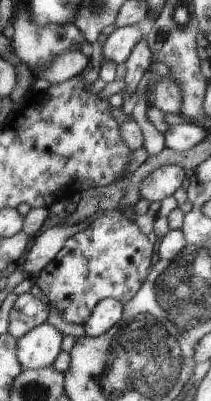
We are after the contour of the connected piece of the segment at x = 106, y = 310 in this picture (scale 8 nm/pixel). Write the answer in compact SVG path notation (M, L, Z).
M106 297L101 300L83 324L85 335L92 338L110 330L120 320L123 308L124 303L115 298Z

